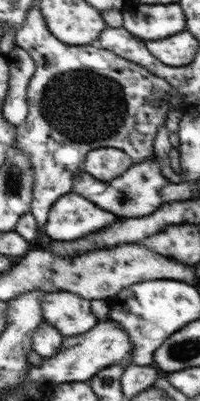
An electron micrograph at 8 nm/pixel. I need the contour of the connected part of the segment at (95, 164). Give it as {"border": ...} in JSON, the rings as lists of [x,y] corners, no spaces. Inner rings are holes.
{"border":[[[101,148],[87,153],[82,170],[94,176],[97,180],[109,182],[120,177],[135,162],[123,150],[117,148]]]}

